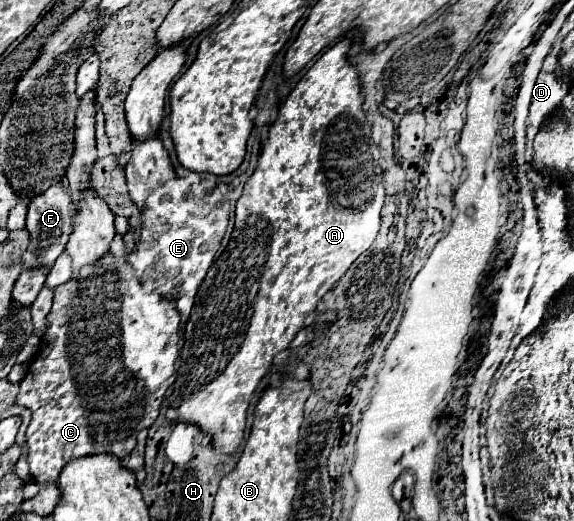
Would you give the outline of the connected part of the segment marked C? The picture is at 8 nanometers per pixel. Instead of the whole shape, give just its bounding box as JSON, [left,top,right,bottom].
[16,252,180,484]

